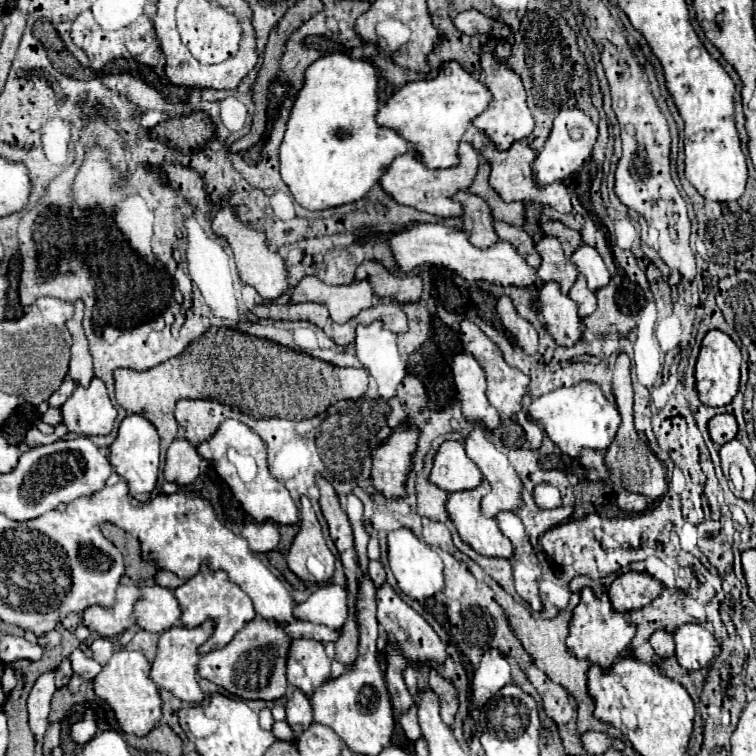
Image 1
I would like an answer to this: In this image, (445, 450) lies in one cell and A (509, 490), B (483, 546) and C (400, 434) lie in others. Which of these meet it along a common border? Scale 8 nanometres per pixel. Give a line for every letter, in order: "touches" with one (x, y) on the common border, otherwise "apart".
A: touches (472, 459)
B: touches (467, 489)
C: apart

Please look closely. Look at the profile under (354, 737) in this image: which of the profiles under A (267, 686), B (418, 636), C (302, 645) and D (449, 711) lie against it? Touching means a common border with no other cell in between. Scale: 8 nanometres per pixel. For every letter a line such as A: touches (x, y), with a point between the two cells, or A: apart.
A: apart
B: touches (376, 609)
C: touches (319, 686)
D: apart

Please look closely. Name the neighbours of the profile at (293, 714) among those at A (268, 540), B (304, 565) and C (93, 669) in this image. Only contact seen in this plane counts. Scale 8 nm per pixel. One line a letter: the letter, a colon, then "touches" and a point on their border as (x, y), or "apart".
A: apart
B: apart
C: apart

